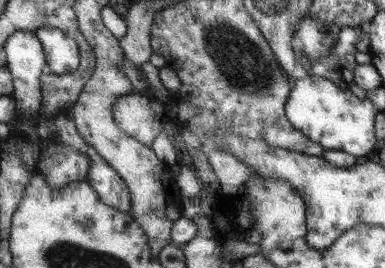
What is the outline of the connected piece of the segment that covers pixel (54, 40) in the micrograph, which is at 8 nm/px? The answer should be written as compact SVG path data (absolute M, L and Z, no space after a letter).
M55 26L37 28L35 35L48 53L51 74L67 75L79 67L78 43Z

